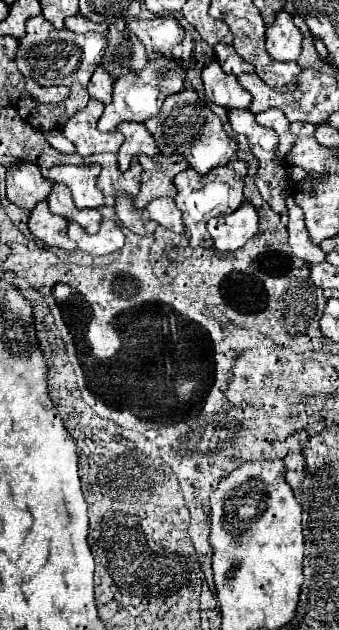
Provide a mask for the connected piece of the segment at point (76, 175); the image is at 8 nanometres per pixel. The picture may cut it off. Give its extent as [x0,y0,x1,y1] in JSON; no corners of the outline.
[48,164,106,208]

